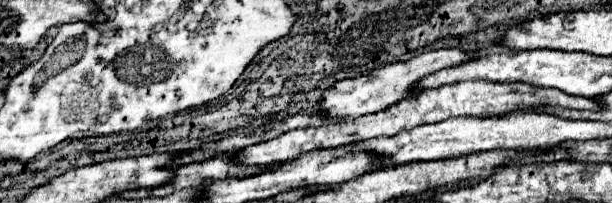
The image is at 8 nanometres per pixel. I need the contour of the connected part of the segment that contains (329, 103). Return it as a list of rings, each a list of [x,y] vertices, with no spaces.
[[[438,49],[438,51],[428,51],[422,53],[418,57],[412,57],[404,63],[392,63],[386,67],[380,67],[368,75],[360,75],[354,79],[344,79],[338,81],[334,87],[330,87],[328,91],[324,91],[322,101],[320,101],[320,111],[326,111],[332,117],[360,117],[360,115],[368,115],[368,113],[376,113],[386,109],[388,105],[396,105],[402,99],[410,99],[416,97],[422,89],[416,89],[416,83],[420,79],[424,79],[426,75],[432,75],[436,71],[448,69],[452,65],[462,65],[472,61],[476,55],[468,53],[464,49]]]

